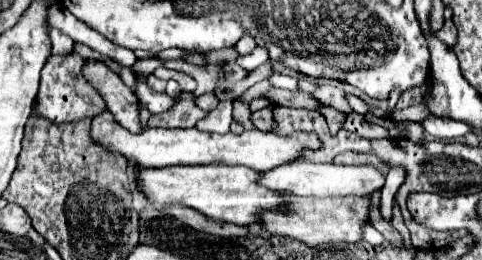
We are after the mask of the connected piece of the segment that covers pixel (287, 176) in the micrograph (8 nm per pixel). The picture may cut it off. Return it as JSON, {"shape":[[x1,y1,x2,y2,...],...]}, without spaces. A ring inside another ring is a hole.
{"shape":[[286,163,286,167,276,167,274,171,264,171,262,185,270,187,270,191,278,193,292,193,300,197,338,197,338,195,368,195,374,189,384,185,384,177,368,165,354,167,354,165,334,165,334,163]]}

